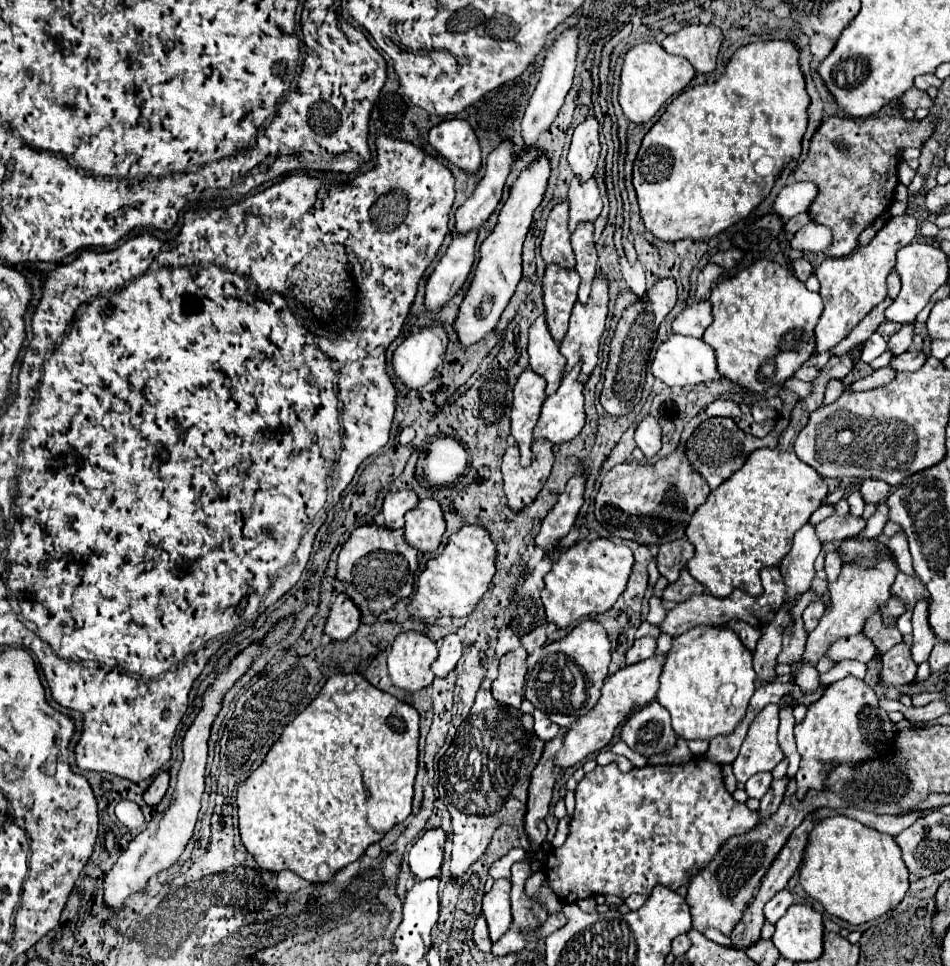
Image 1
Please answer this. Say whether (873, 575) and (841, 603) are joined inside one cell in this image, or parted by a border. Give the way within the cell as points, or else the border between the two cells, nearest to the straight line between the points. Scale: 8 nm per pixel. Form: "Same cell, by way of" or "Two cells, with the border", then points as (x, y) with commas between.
Same cell, by way of (857, 595)

